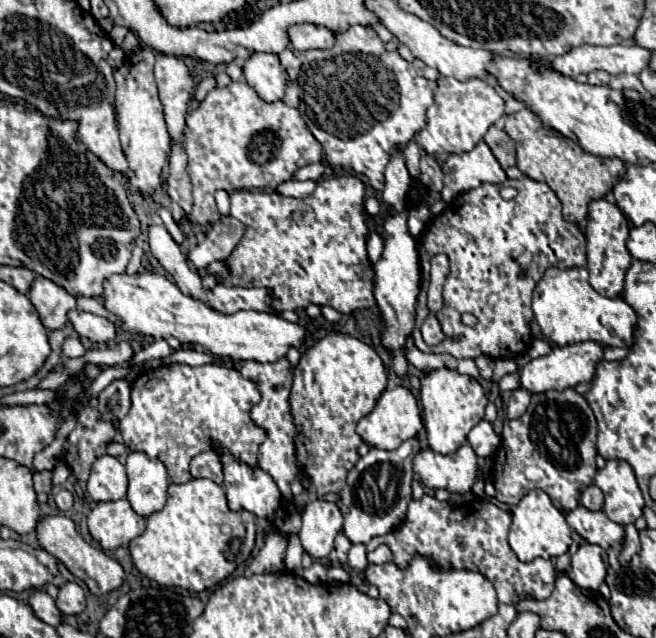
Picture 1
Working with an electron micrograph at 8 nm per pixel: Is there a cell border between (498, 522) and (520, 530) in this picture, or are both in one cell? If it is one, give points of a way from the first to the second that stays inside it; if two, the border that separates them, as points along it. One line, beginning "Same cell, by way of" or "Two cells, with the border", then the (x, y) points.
Two cells, with the border (509, 508), (512, 515), (512, 525), (511, 528), (508, 530), (508, 542), (510, 548), (513, 549), (515, 555), (517, 555), (517, 557), (519, 558)

